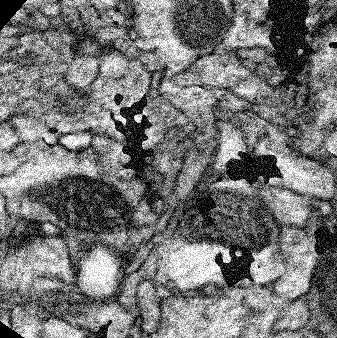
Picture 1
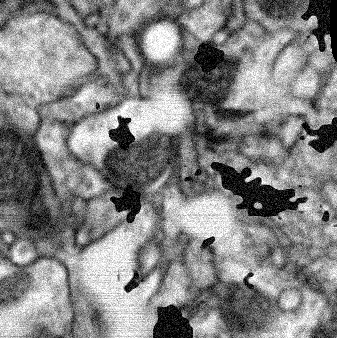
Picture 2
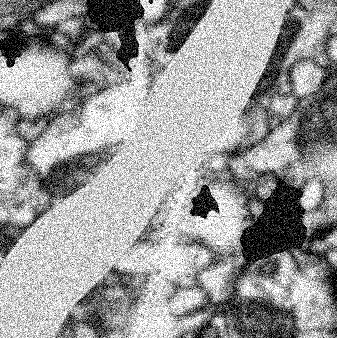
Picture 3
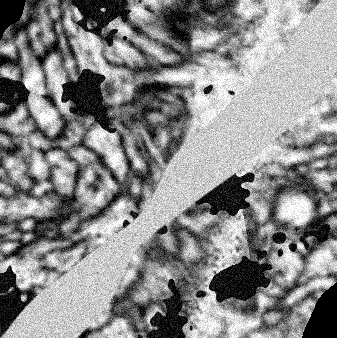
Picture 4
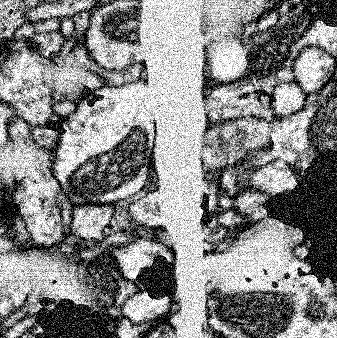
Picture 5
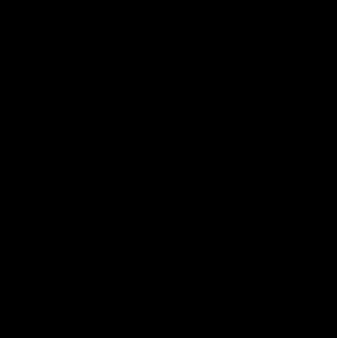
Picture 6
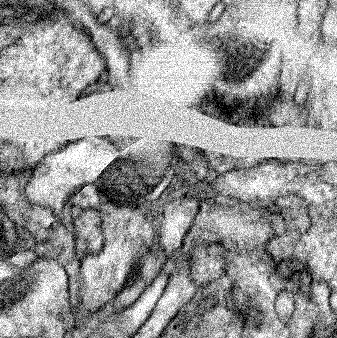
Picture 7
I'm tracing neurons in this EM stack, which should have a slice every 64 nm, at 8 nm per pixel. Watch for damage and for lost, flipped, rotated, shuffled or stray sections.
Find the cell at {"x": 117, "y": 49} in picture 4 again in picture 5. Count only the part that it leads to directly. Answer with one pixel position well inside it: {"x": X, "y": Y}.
{"x": 89, "y": 222}

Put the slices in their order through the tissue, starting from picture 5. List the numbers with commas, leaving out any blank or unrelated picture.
5, 3, 1, 2, 7, 4

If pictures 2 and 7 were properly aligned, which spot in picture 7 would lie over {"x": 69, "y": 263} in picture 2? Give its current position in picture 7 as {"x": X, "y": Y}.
{"x": 69, "y": 269}

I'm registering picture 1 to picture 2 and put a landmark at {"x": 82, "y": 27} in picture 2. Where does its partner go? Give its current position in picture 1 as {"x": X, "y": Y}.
{"x": 152, "y": 335}

